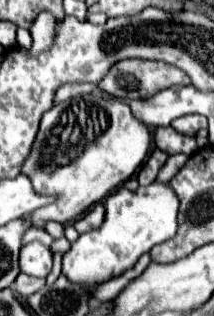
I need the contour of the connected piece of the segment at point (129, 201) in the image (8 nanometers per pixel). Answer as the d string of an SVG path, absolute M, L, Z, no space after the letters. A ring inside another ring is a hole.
M147 185L137 187L137 191L129 191L119 187L105 199L105 221L99 229L79 235L71 249L63 255L63 273L73 283L103 283L125 269L133 267L143 253L149 253L155 245L175 237L177 233L177 211L179 201L175 193L171 193L169 185Z

